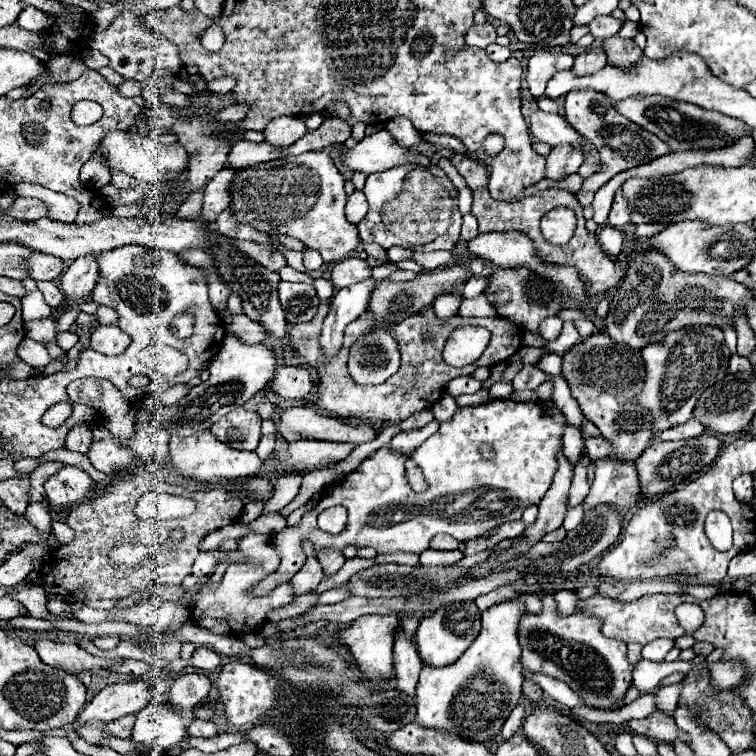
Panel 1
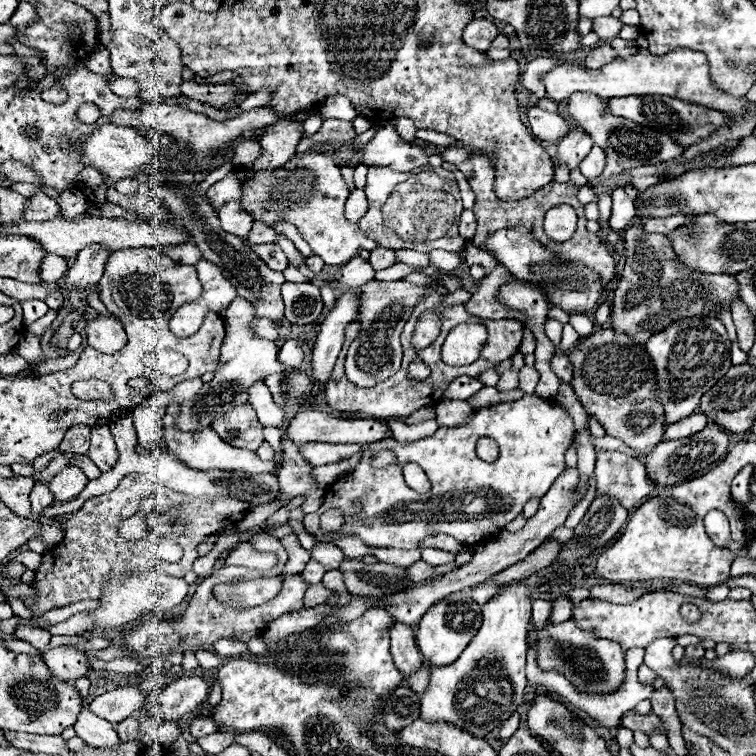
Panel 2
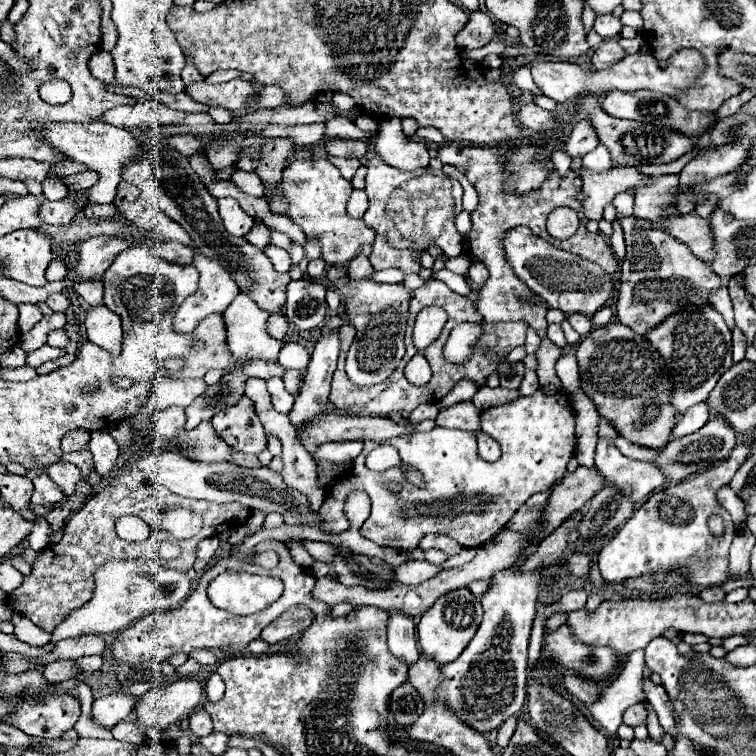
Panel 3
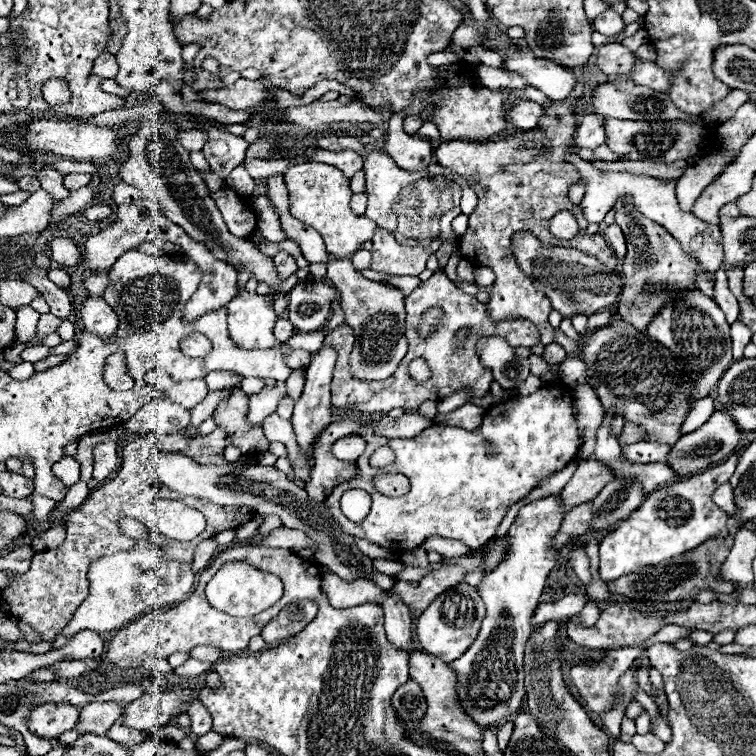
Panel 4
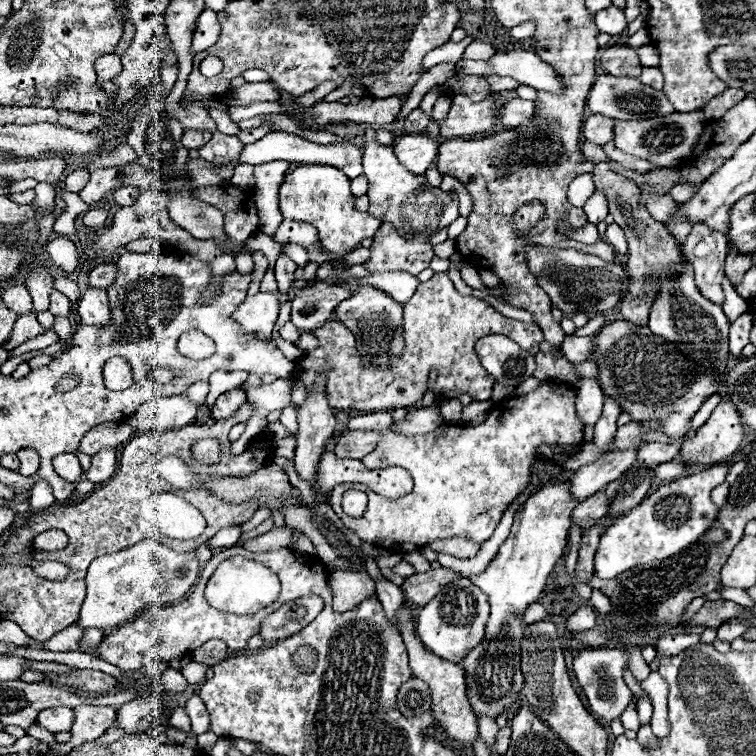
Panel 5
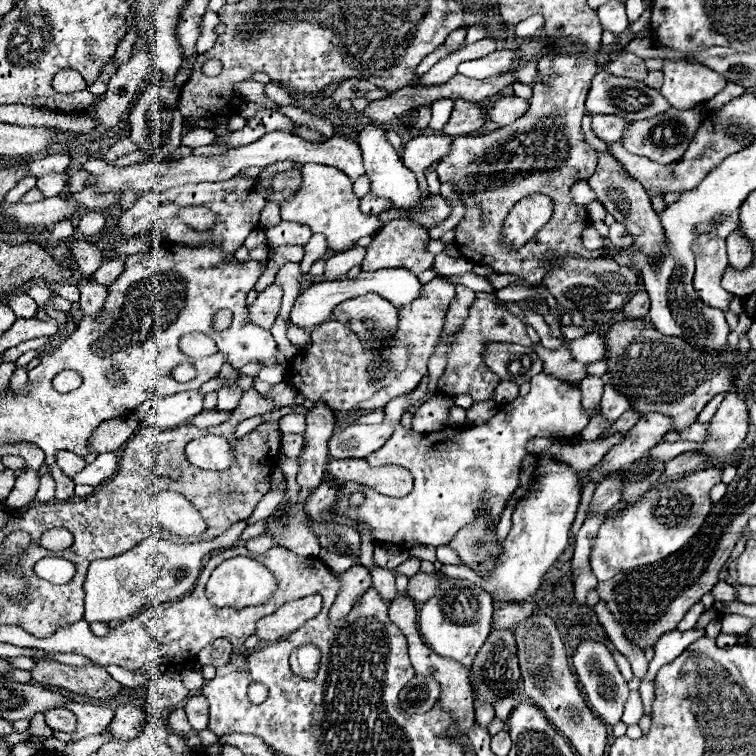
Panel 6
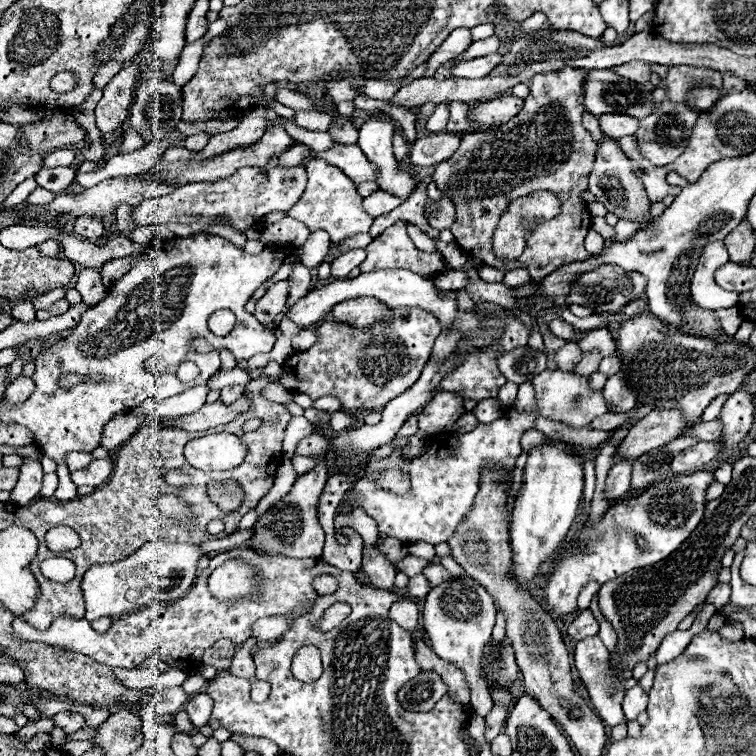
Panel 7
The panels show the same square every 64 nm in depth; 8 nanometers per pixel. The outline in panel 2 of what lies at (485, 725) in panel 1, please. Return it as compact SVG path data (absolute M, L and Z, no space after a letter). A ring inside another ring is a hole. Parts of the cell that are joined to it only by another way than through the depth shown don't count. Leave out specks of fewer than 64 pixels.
M522 580L504 584L502 590L482 606L482 626L478 630L478 634L472 638L472 642L466 646L466 650L460 654L460 658L448 666L438 666L432 670L430 686L422 694L420 716L428 722L436 722L436 720L452 722L452 724L456 724L476 736L486 736L492 730L500 728L524 702L524 694L526 694L526 672L524 672L526 636L528 636L528 628L530 628L530 618L532 618L532 592L530 592L530 588Z

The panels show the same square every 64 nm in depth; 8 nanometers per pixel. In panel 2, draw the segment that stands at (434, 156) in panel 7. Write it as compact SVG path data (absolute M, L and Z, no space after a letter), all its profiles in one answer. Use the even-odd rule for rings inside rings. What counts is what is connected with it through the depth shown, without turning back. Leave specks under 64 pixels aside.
M382 122L374 138L360 150L360 164L386 166L398 172L412 172L418 166L426 166L429 157L420 144L404 142L396 132L396 122Z

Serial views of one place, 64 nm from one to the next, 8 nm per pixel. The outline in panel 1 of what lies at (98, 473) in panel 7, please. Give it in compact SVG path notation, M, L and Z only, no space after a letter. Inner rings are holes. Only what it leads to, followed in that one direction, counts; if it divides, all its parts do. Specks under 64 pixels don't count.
M94 426L92 434L94 434L94 444L88 450L88 458L94 464L94 468L98 468L104 474L112 474L118 468L126 470L132 468L132 464L136 462L136 454L120 448L104 426Z

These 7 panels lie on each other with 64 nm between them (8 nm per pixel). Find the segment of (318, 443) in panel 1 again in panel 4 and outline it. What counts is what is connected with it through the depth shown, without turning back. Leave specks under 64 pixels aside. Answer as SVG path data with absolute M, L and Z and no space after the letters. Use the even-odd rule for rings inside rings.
M360 434L344 436L332 446L332 454L338 460L358 460L366 450L366 440Z

